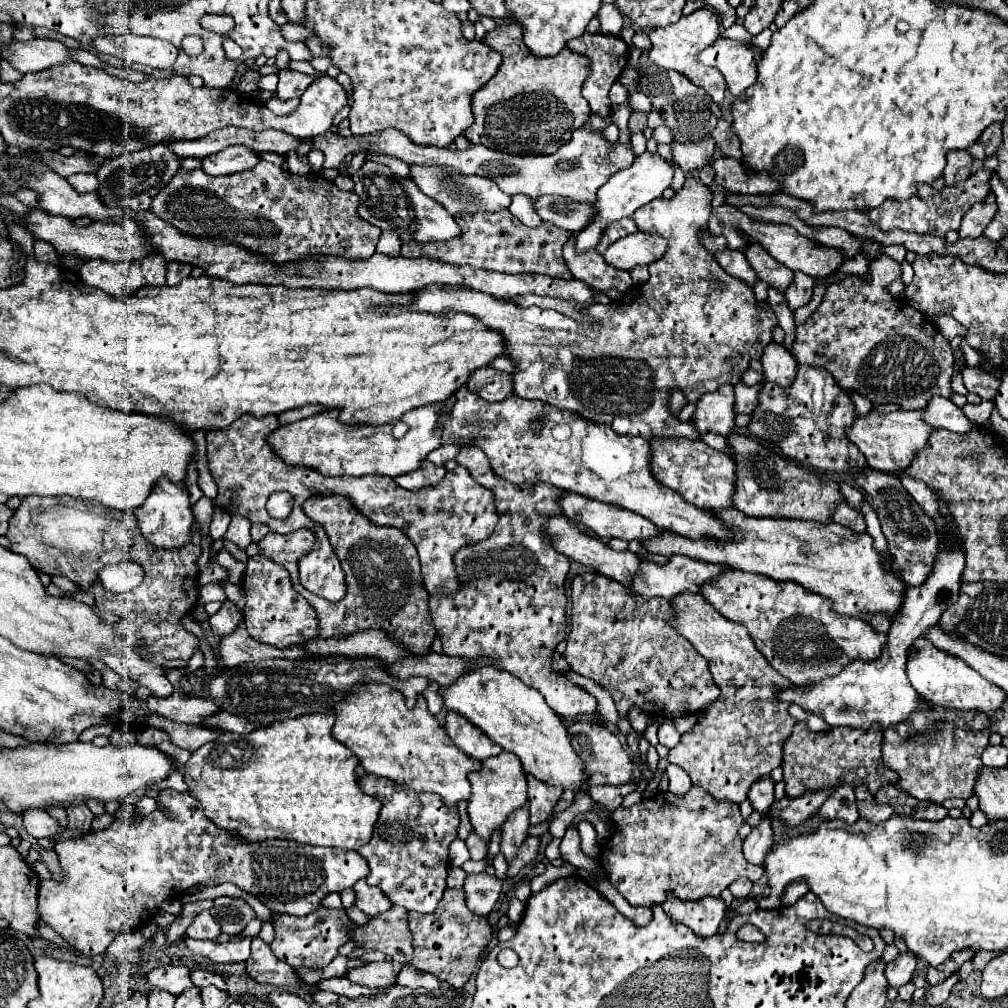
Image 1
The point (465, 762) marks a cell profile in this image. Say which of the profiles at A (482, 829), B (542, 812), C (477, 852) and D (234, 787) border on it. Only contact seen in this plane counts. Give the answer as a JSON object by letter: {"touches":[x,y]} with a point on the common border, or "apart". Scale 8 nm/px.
{"A":{"touches":[469,782]},"B":"apart","C":"apart","D":{"touches":[340,741]}}

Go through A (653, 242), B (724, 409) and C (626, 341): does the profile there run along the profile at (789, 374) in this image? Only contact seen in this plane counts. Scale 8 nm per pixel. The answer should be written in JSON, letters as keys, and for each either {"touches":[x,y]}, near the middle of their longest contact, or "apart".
{"A":"apart","B":"apart","C":{"touches":[763,349]}}

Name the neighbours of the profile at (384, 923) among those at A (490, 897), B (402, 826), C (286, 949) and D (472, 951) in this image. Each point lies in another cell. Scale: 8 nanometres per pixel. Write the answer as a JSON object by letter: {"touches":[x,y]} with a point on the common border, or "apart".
{"A":"apart","B":{"touches":[401,906]},"C":{"touches":[354,932]},"D":{"touches":[412,936]}}

